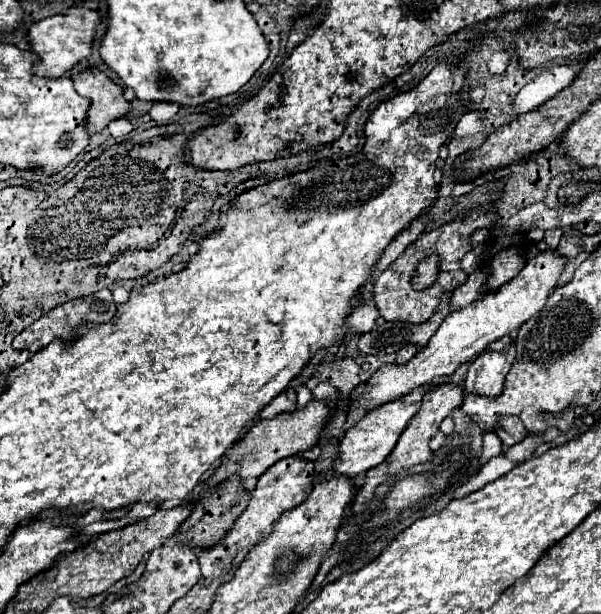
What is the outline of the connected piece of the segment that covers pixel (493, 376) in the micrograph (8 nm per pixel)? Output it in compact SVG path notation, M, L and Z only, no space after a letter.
M514 344L506 352L482 352L468 368L464 390L486 398L496 398L502 392L504 376L512 368L514 358L516 358Z

